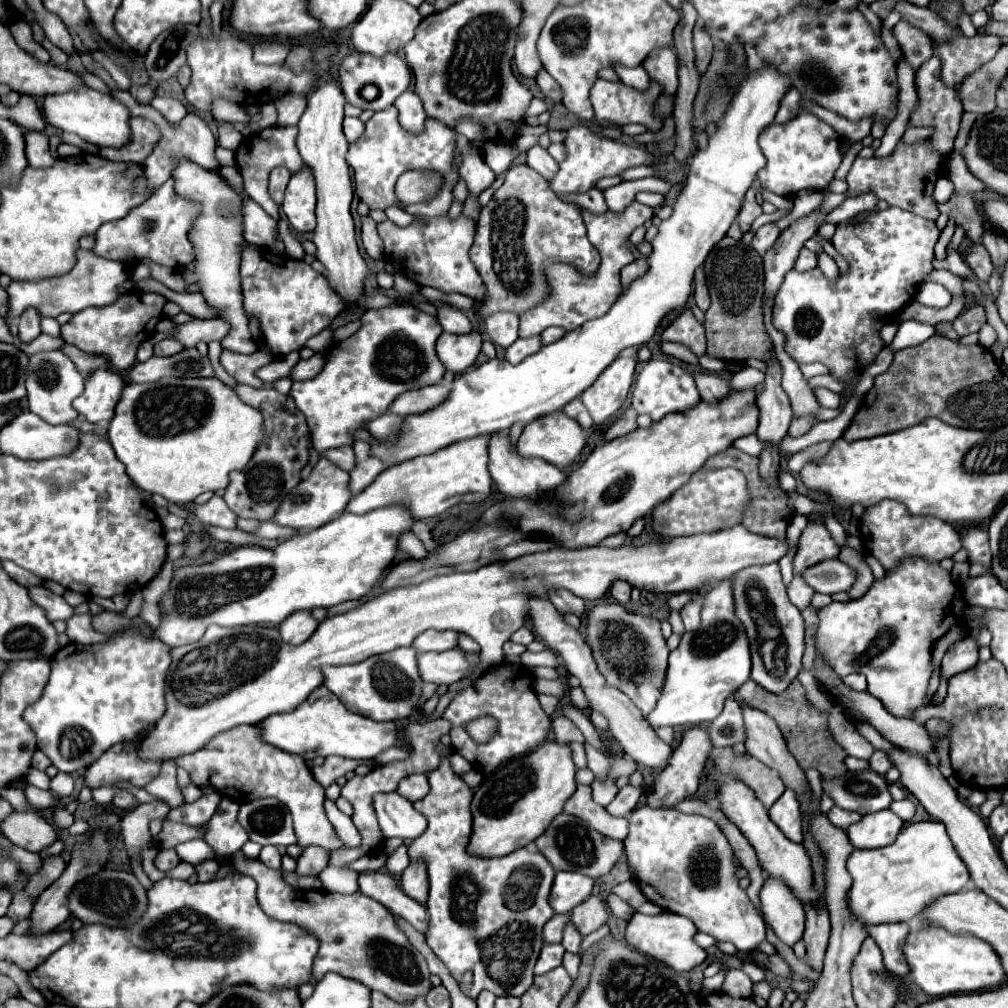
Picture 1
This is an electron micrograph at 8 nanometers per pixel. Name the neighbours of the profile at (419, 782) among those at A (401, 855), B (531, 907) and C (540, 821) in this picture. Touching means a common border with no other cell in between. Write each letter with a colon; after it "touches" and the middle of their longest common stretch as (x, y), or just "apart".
A: apart
B: touches (428, 791)
C: apart

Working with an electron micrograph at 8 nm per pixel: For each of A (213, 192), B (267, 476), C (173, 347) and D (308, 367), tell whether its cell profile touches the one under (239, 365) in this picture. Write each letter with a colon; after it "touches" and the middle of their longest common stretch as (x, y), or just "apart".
A: touches (239, 352)
B: touches (251, 386)
C: apart
D: apart

